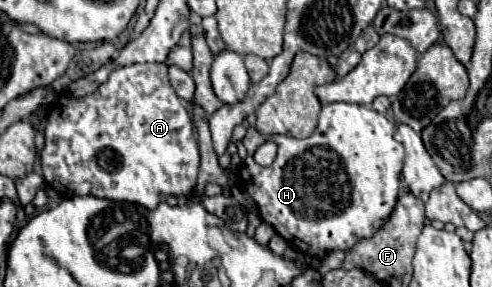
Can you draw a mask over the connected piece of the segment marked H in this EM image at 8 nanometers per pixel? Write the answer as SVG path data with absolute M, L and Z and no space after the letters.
M326 103L320 111L318 127L308 139L270 135L270 139L278 145L278 155L272 165L262 167L252 159L252 155L264 141L268 141L268 137L260 135L254 127L248 127L246 137L242 139L244 147L248 149L248 157L238 171L240 185L258 203L258 215L262 221L272 225L290 247L300 249L308 257L324 257L328 251L348 251L360 239L372 237L384 225L396 205L400 171L404 165L404 147L394 139L394 133L396 125L372 107Z

